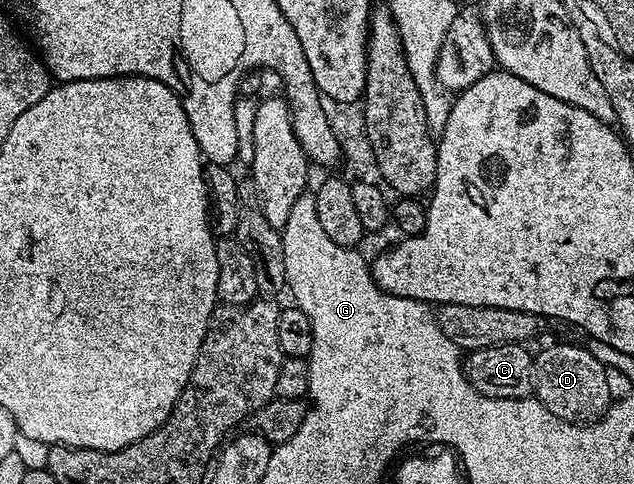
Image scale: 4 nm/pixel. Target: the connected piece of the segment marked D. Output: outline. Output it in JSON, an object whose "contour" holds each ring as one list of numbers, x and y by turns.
{"contour":[[560,342,557,346,544,346,540,351,535,351,532,359,532,389,539,405,550,408,554,416,567,422,587,424,599,419,613,401,610,388,606,385,606,369,602,363,589,352,587,345,571,346,568,342]]}

